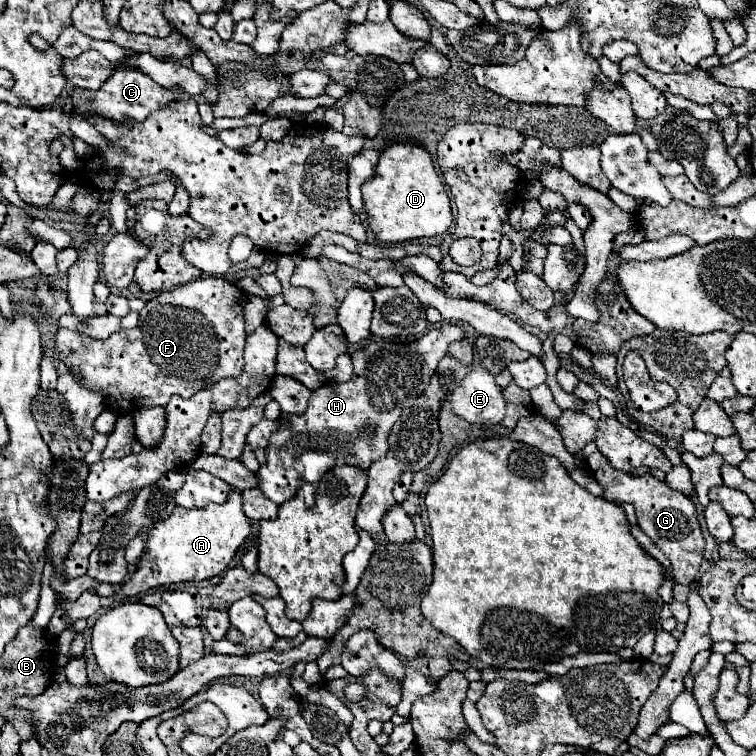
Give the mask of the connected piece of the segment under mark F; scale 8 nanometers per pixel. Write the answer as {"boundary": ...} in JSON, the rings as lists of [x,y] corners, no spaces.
{"boundary":[[[199,278],[149,300],[139,312],[139,324],[131,330],[119,330],[101,342],[69,328],[59,328],[55,348],[67,368],[81,378],[83,386],[105,394],[107,406],[111,406],[113,412],[131,414],[131,408],[165,406],[173,394],[191,398],[195,392],[219,382],[221,378],[239,376],[243,372],[243,346],[247,336],[243,310],[247,300],[249,296],[225,278]]]}

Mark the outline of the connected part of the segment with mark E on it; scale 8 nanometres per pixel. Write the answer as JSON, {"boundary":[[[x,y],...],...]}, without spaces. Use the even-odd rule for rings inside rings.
{"boundary":[[[473,368],[451,396],[455,414],[477,424],[499,424],[505,416],[505,400],[495,378],[485,368]]]}

